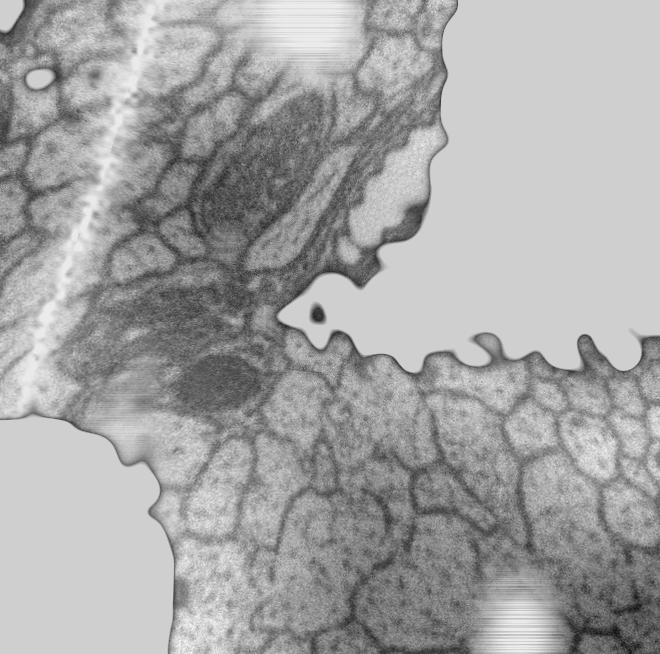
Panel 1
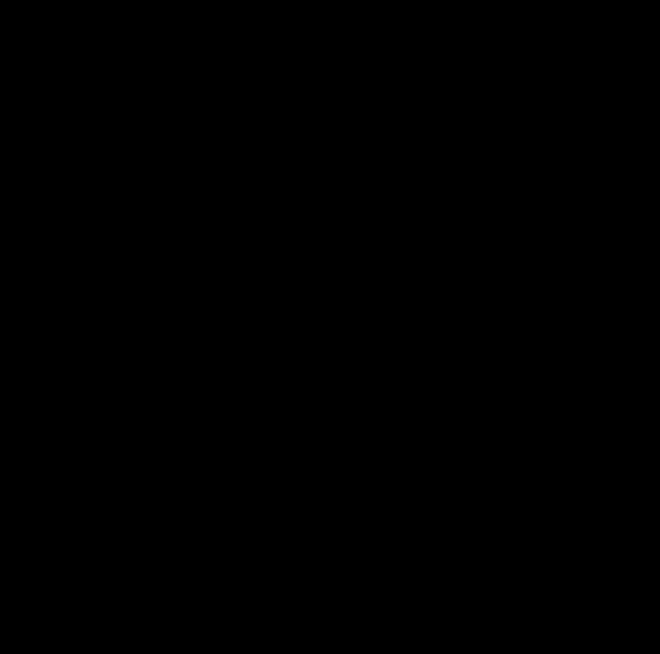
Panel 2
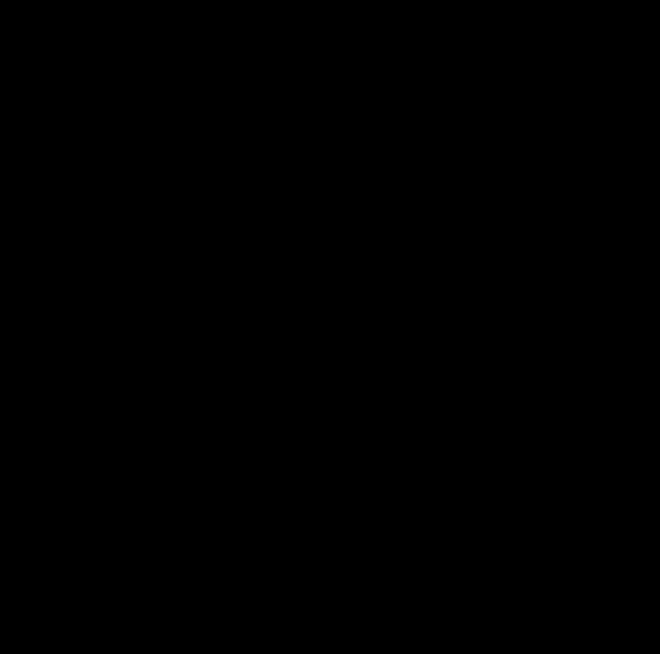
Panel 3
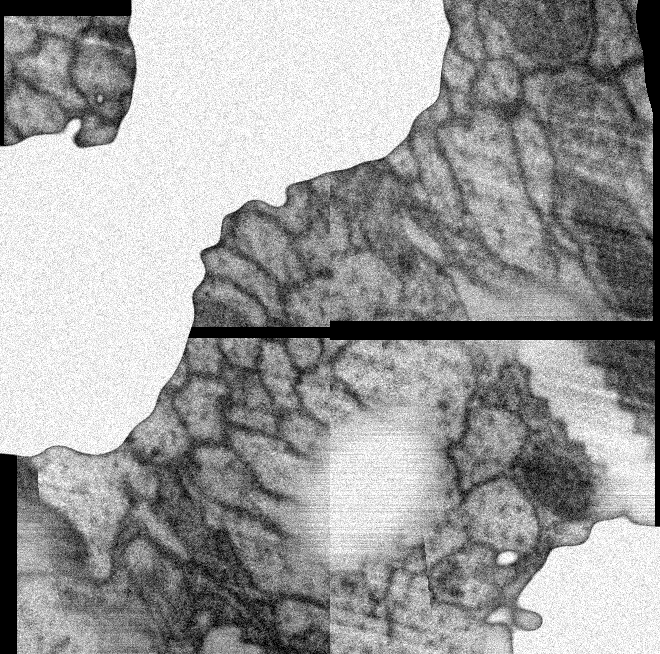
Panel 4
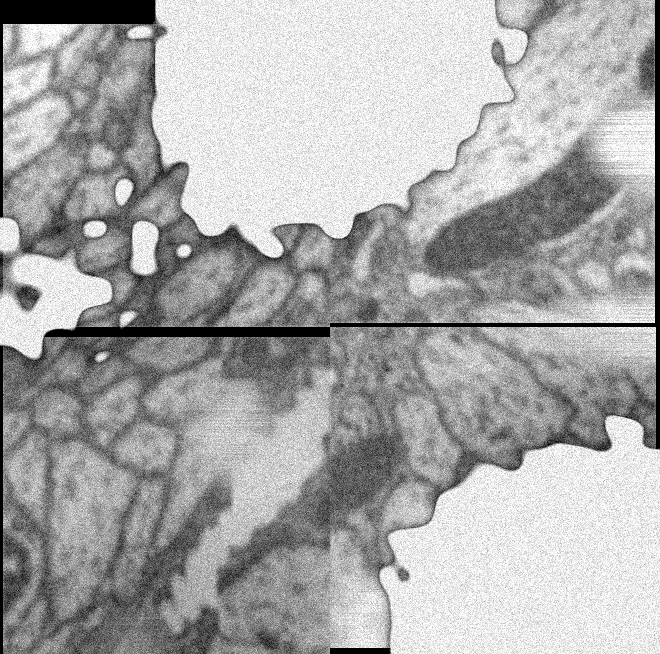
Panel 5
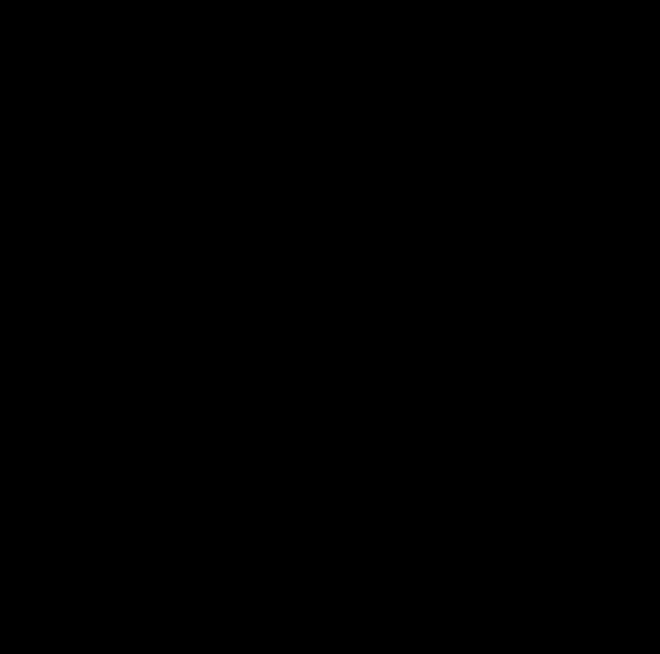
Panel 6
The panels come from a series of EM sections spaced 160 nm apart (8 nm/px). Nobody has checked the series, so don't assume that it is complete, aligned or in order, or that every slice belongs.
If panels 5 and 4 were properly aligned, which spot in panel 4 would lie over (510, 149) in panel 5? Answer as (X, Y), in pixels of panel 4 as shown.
(51, 462)

